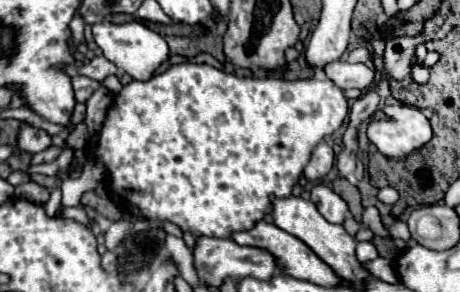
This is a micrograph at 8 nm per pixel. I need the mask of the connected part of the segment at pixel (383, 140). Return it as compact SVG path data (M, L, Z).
M384 106L386 120L370 120L368 140L388 158L404 158L432 138L426 116L412 106Z

